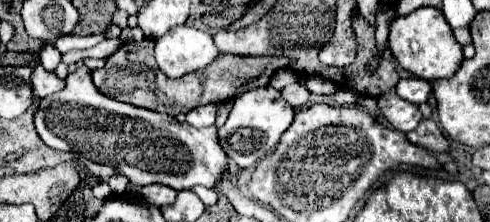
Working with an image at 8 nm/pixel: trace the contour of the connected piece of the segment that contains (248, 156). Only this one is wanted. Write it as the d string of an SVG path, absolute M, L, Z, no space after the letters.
M273 86L253 88L253 90L239 94L233 100L233 110L225 126L219 128L219 142L225 154L239 168L249 168L259 158L263 158L271 148L277 146L281 134L289 128L291 122L293 122L293 108L283 100L279 90L275 90Z

